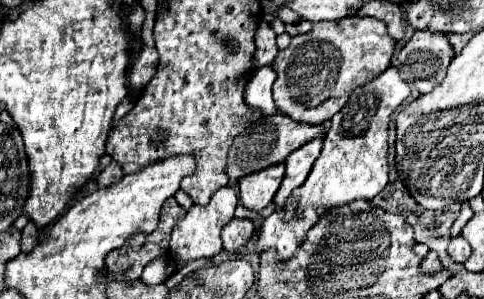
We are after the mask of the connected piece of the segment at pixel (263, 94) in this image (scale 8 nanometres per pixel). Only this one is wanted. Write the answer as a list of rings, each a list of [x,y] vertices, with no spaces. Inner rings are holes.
[[[273,62],[257,68],[245,88],[245,102],[249,106],[263,110],[263,114],[277,112],[273,98],[271,98],[271,86],[273,86],[275,78],[277,78],[277,72],[273,70]]]

